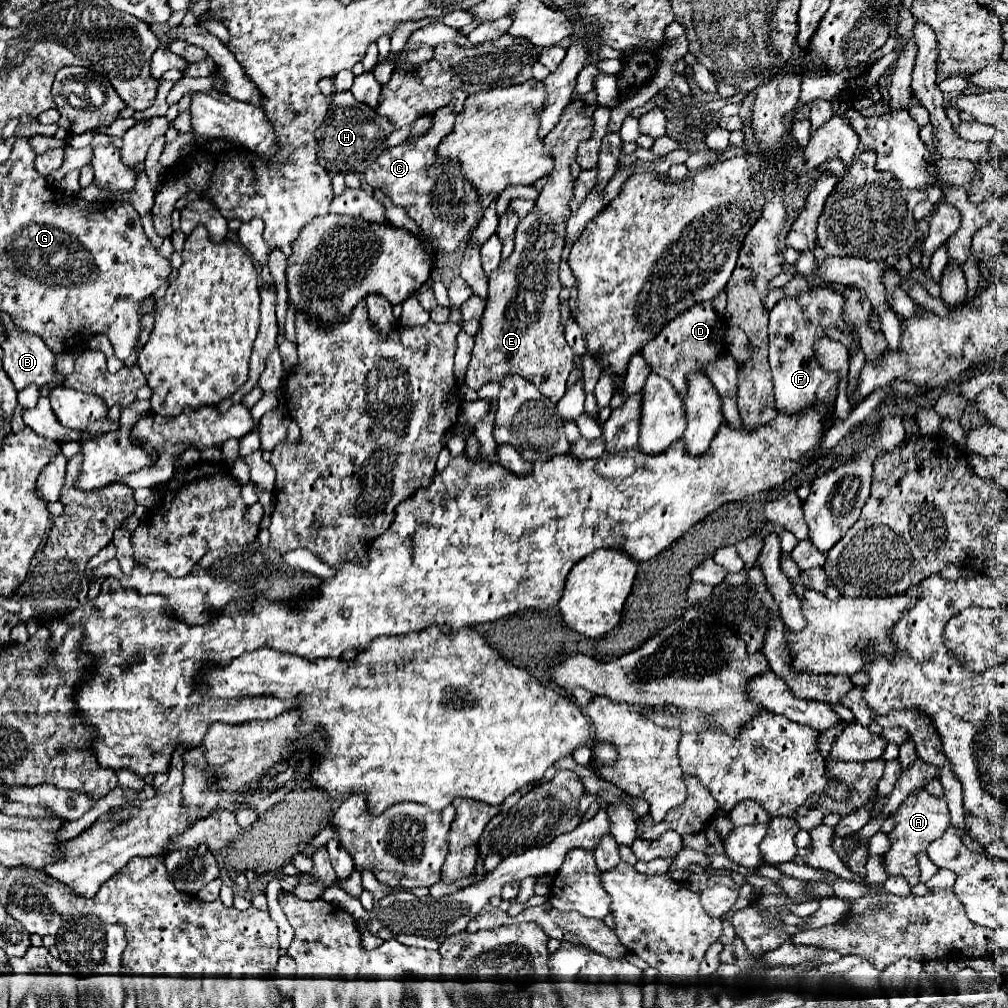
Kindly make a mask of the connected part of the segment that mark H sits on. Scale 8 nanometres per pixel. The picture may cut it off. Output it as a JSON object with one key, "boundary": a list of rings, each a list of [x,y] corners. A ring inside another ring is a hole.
{"boundary":[[[349,90],[335,92],[331,98],[331,106],[321,130],[315,132],[317,142],[317,160],[329,174],[337,172],[357,172],[363,174],[369,164],[383,152],[387,136],[393,132],[391,124],[385,118],[379,118],[375,110],[359,104]]]}

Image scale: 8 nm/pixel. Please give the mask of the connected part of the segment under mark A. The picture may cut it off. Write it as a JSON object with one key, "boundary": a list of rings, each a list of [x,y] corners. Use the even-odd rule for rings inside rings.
{"boundary":[[[921,790],[921,792],[913,792],[913,796],[909,796],[901,808],[893,814],[895,818],[895,830],[889,834],[889,840],[893,842],[891,844],[891,850],[883,856],[883,862],[885,862],[885,870],[891,874],[891,876],[897,876],[897,874],[905,874],[907,882],[911,886],[915,886],[919,882],[919,868],[917,868],[917,854],[925,852],[925,848],[937,840],[939,836],[943,836],[947,832],[947,828],[951,826],[949,822],[949,810],[947,810],[947,800],[941,796],[941,798],[935,798],[935,796],[929,796],[929,792]]]}

